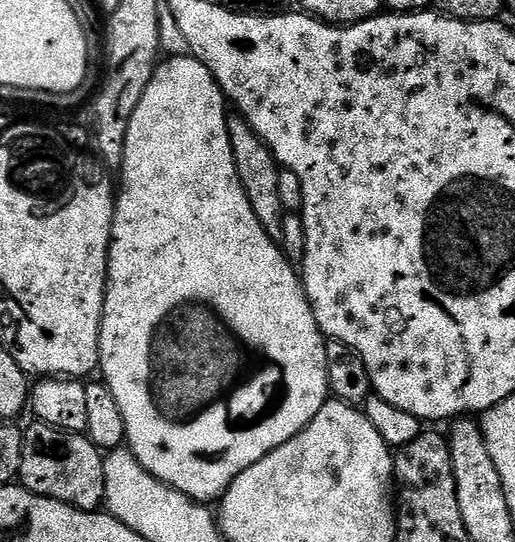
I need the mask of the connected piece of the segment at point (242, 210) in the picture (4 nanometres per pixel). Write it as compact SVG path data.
M191 54L183 55L182 57L165 58L157 66L156 72L150 77L150 85L146 85L146 93L142 93L142 101L138 101L138 109L134 109L134 117L130 117L130 125L126 129L124 162L118 171L120 179L118 175L116 212L112 218L112 244L108 250L108 287L104 290L104 316L102 317L102 325L100 326L100 365L98 371L99 374L104 374L101 375L102 381L108 386L110 393L114 393L114 401L118 401L118 409L122 409L122 421L126 425L124 437L128 450L134 453L137 461L155 479L162 481L167 487L174 488L175 491L181 491L186 497L196 500L197 503L205 505L211 504L211 499L213 501L219 500L224 492L228 490L228 486L243 471L250 469L250 465L262 461L262 457L266 457L274 449L278 449L278 445L286 445L286 441L290 441L290 437L297 435L316 416L318 409L322 409L322 405L328 402L330 398L328 389L328 358L326 357L328 343L322 332L320 332L320 326L314 317L312 303L308 300L308 295L304 291L304 285L297 268L286 258L279 242L268 236L266 229L262 229L258 217L254 217L254 209L250 209L250 201L242 189L242 181L238 177L238 169L234 165L234 153L230 149L230 133L228 132L230 115L229 112L224 112L224 107L226 108L224 93L216 86L210 69L206 69L206 65L200 59L193 59Z

